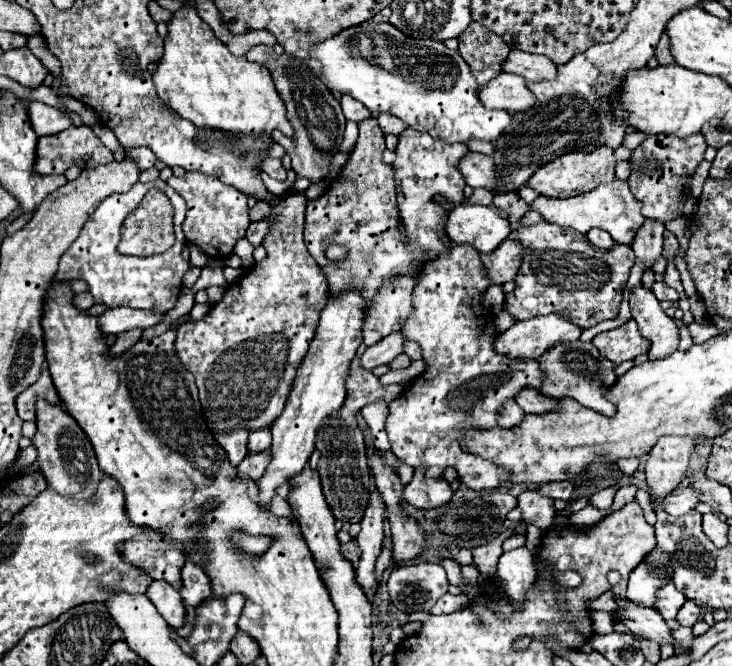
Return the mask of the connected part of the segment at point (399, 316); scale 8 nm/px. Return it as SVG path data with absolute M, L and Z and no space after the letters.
M400 275L388 281L378 295L374 297L374 303L368 311L368 317L364 319L364 345L370 347L384 339L390 333L396 333L402 329L406 317L412 311L412 289L414 289L414 277L412 275Z

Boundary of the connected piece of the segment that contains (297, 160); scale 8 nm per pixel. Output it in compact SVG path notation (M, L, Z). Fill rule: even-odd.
M256 45L246 53L248 61L264 63L274 79L276 91L282 97L286 105L288 121L294 129L294 137L284 137L282 133L276 133L274 141L286 147L286 153L292 159L292 169L298 177L306 177L312 183L320 181L324 175L328 175L330 159L336 155L338 145L342 143L342 133L346 125L346 117L340 109L340 101L334 97L334 93L314 75L314 71L306 65L304 59L292 57L288 53L276 55L272 47Z

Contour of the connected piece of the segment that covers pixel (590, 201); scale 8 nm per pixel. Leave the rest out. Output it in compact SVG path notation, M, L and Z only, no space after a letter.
M614 179L612 183L602 183L594 191L576 195L572 199L550 199L550 197L538 195L534 199L534 203L530 205L530 209L540 213L544 217L544 221L570 227L578 233L588 233L594 227L604 229L612 235L612 239L616 243L626 243L626 245L630 245L634 241L636 231L644 223L644 217L640 213L640 209L642 209L640 201L636 201L636 197L632 197L628 183L620 181L620 179Z

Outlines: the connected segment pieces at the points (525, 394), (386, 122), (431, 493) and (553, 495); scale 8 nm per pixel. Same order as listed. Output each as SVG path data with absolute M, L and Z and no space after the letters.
M522 389L516 397L516 403L524 409L524 413L536 413L536 415L544 415L552 411L552 407L556 407L556 399L544 397L536 389Z
M380 113L378 123L384 133L392 133L392 135L400 135L404 129L408 129L408 125L404 125L404 121L400 121L398 117L392 117L392 113Z
M424 469L414 471L412 481L404 489L404 499L418 509L442 507L450 501L450 497L452 497L450 483L444 477L440 477L440 481L424 477Z
M558 481L558 483L544 483L538 487L540 493L544 493L550 499L562 499L562 501L570 501L572 497L572 483L568 481Z

